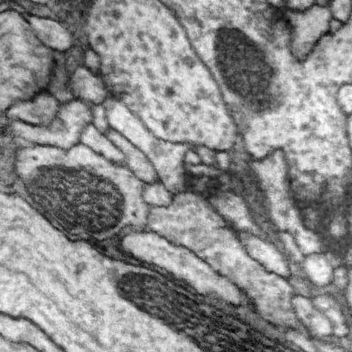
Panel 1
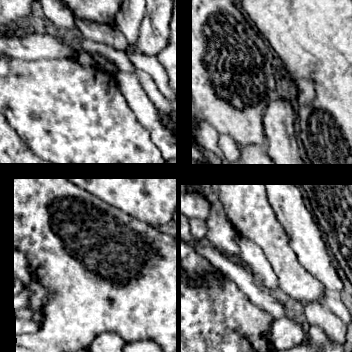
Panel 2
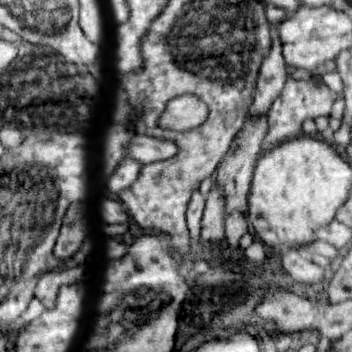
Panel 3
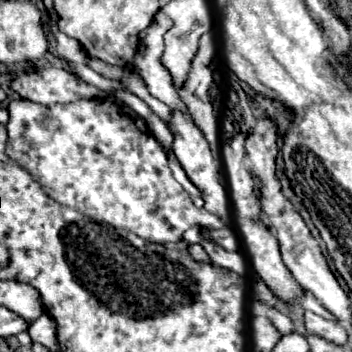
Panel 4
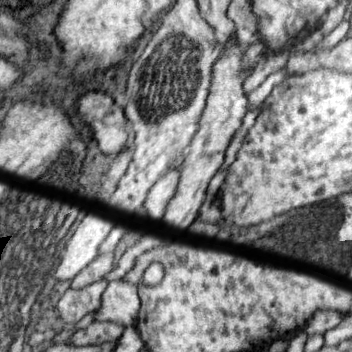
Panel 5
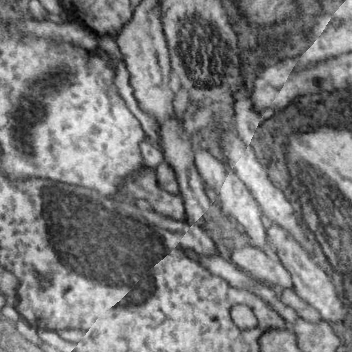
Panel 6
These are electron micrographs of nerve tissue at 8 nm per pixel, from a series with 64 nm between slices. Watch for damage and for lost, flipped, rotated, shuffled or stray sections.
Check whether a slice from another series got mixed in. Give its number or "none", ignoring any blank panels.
3

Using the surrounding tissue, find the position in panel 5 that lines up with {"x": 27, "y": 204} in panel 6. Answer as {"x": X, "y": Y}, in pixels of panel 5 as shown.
{"x": 347, "y": 228}

